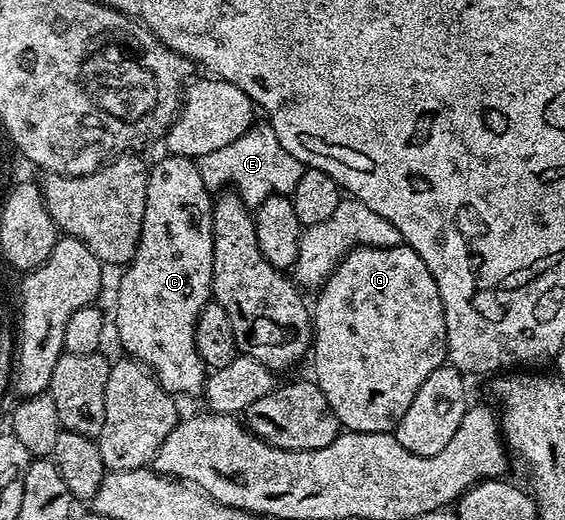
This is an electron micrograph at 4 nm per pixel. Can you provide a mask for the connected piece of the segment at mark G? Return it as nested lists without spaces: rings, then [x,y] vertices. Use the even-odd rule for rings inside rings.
[[[406,244],[394,247],[359,246],[349,251],[323,285],[316,306],[311,307],[312,345],[310,363],[316,369],[314,381],[338,416],[345,431],[391,434],[406,416],[410,400],[422,388],[422,380],[434,368],[448,362],[448,333],[442,296],[430,268]]]

